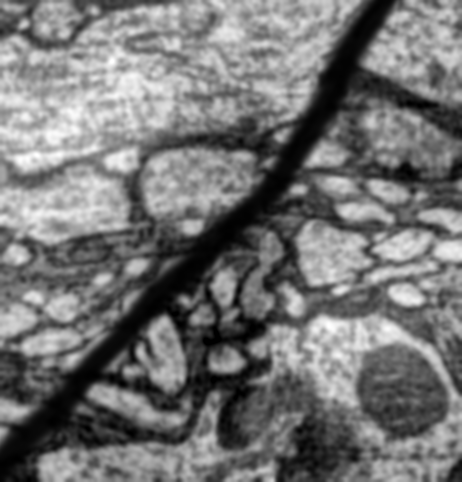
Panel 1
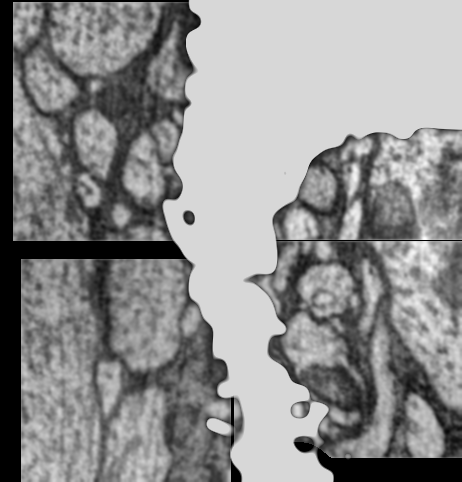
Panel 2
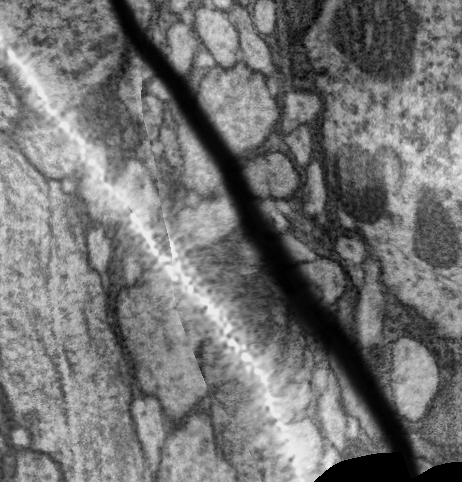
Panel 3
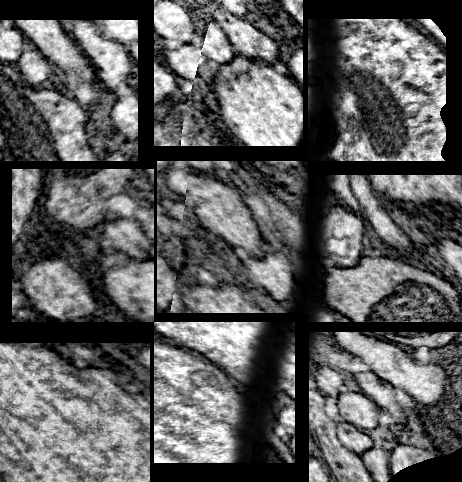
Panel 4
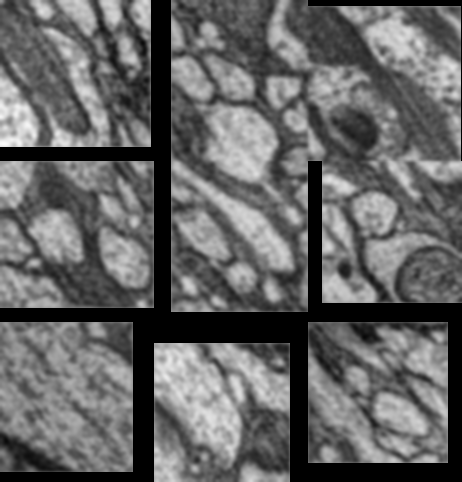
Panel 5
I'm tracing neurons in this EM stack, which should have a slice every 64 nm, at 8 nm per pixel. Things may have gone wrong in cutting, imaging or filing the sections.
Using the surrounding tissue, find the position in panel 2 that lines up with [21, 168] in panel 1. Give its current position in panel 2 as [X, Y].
[102, 472]

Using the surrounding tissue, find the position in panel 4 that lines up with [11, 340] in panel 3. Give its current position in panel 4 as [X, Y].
[46, 460]

